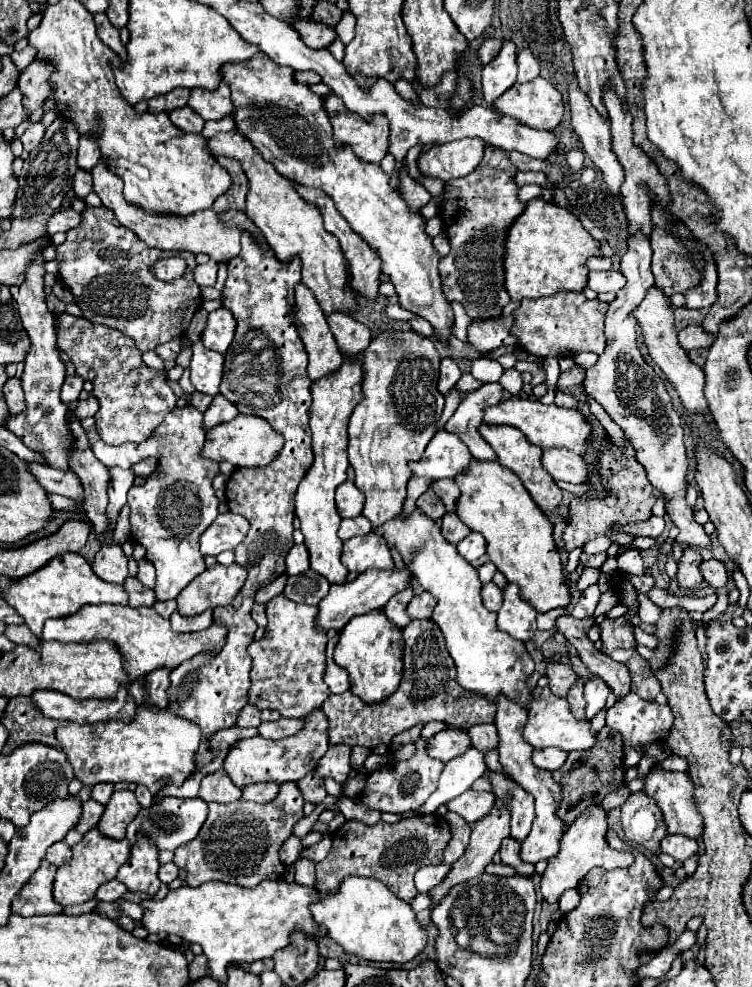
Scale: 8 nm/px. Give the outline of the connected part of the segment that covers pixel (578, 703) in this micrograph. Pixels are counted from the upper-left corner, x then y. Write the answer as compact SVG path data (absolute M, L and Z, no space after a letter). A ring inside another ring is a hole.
M578 679L576 685L570 689L568 693L568 703L570 703L570 711L576 719L586 719L584 715L584 697L582 697L582 685L586 679Z

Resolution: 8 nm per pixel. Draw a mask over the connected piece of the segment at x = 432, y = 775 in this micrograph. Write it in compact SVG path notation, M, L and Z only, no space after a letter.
M418 739L416 741L416 755L410 761L398 761L398 763L394 763L394 769L384 767L380 771L370 773L366 779L366 787L360 793L360 801L370 809L390 811L390 813L406 813L406 811L420 809L426 803L426 799L436 791L438 777L444 769L442 761L426 755L424 745L426 745L426 741Z

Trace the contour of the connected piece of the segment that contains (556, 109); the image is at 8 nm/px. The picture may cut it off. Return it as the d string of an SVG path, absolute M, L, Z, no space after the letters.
M542 77L530 83L516 83L510 91L502 93L492 107L502 115L512 115L528 127L546 131L552 131L564 115L562 95Z

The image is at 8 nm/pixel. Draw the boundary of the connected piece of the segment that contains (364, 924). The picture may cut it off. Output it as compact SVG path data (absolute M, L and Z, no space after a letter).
M350 877L344 879L332 895L318 891L318 901L310 905L310 911L314 921L328 929L332 941L366 961L406 963L426 947L426 929L416 921L410 905L392 895L390 889L376 879Z

